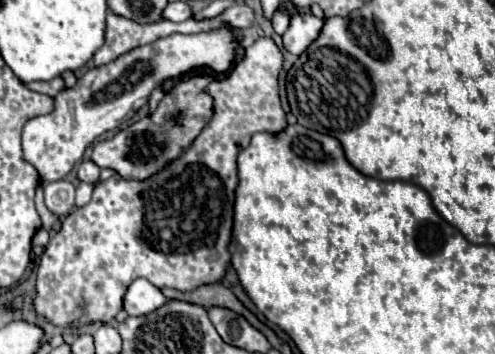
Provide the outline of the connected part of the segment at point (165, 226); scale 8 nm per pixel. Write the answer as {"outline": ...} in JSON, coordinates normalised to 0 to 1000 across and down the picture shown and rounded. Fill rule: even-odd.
{"outline":[[[521,107],[497,136],[493,164],[481,169],[457,215],[424,232],[412,260],[428,271],[428,333],[384,412],[368,424],[356,458],[339,458],[315,503],[299,514],[267,514],[230,492],[190,531],[186,565],[141,599],[121,650],[93,695],[73,797],[69,870],[109,921],[170,921],[182,910],[222,910],[251,870],[251,831],[275,785],[299,785],[319,814],[356,814],[368,825],[396,819],[412,802],[436,802],[465,757],[461,689],[473,627],[473,548],[481,525],[477,441],[501,407],[509,379],[562,379],[578,367],[578,316],[566,288],[562,209],[574,158],[549,107]]]}

